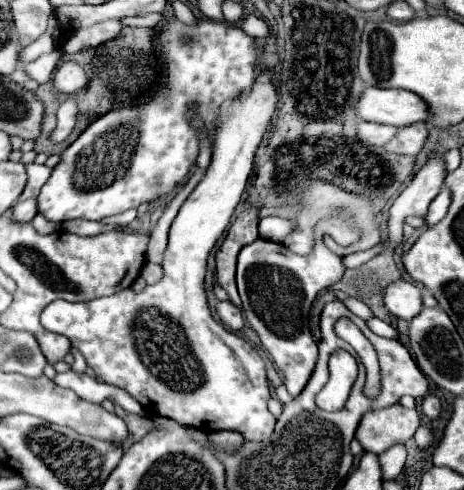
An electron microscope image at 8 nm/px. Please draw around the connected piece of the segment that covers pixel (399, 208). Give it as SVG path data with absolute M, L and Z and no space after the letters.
M431 156L425 166L413 176L411 184L399 194L389 210L389 232L393 234L391 240L399 240L399 218L427 214L427 208L431 200L439 194L445 176L445 162L439 156Z

